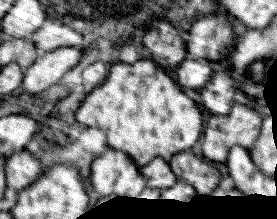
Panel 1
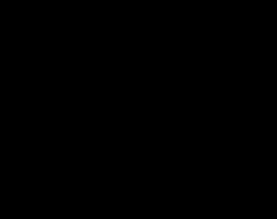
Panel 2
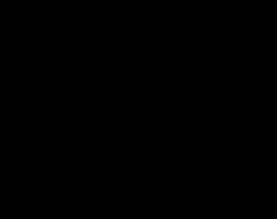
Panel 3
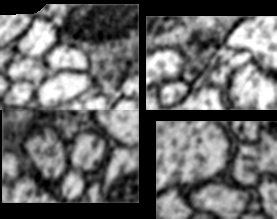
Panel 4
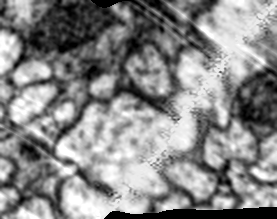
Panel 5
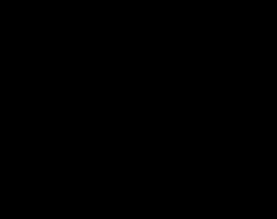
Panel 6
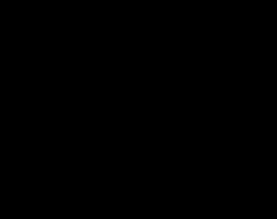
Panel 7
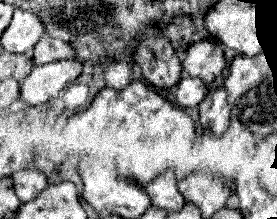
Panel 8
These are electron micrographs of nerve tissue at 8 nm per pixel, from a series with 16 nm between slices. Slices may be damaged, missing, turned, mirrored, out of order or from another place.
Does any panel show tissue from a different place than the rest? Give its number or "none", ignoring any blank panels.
none

